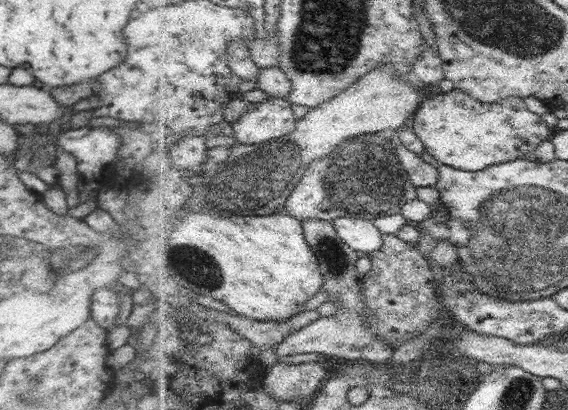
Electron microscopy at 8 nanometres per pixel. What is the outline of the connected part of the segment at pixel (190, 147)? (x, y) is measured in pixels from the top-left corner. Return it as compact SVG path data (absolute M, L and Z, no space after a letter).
M185 137L176 147L166 146L168 161L182 171L202 171L208 161L208 137Z

